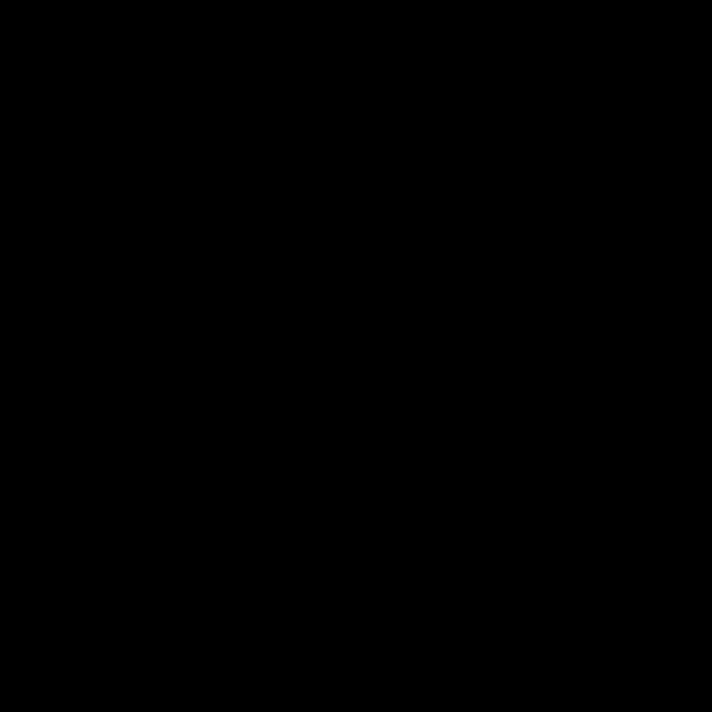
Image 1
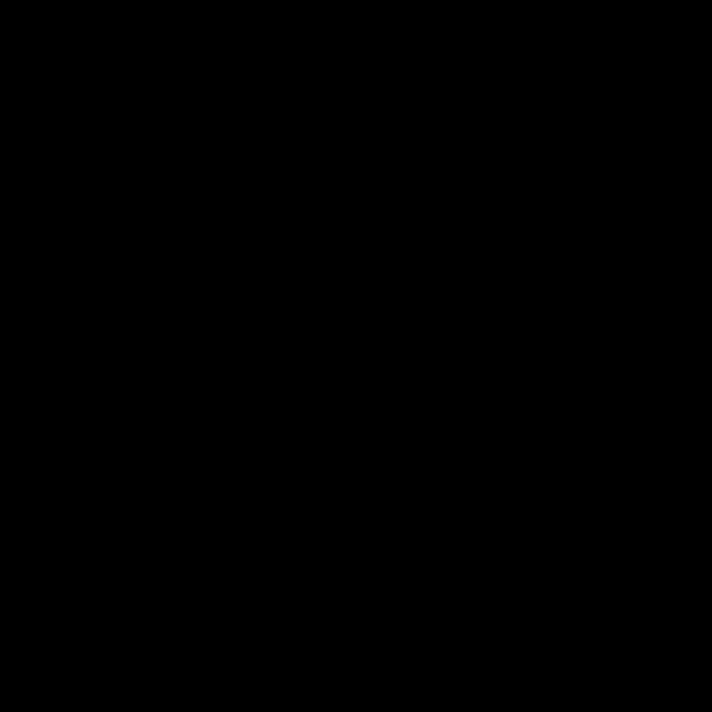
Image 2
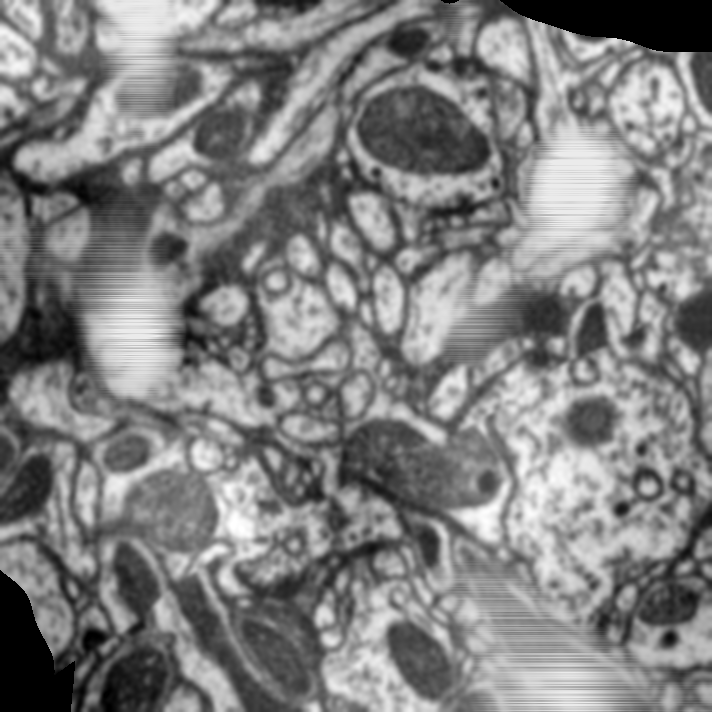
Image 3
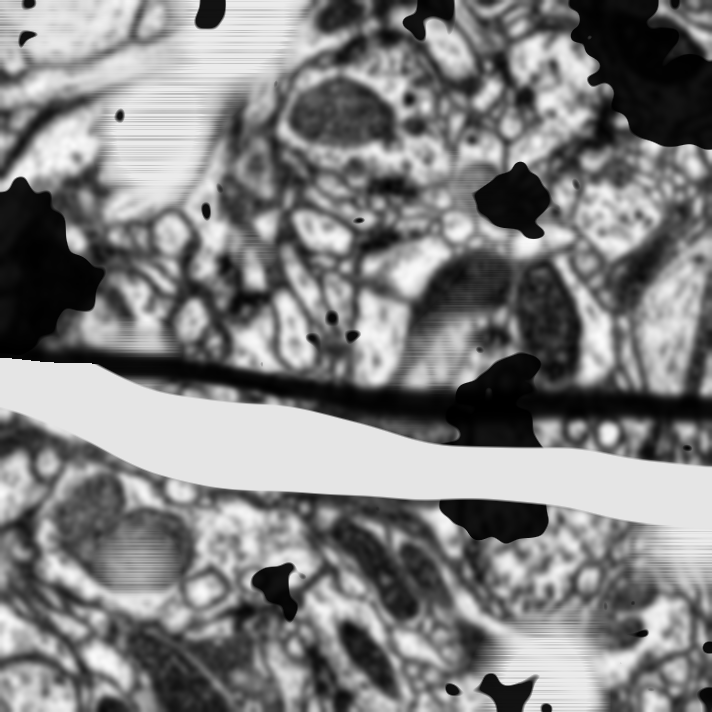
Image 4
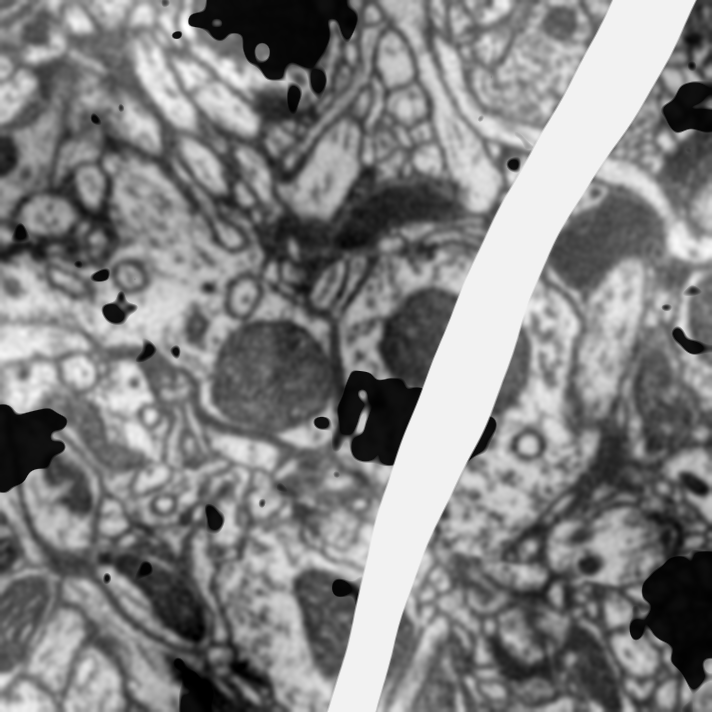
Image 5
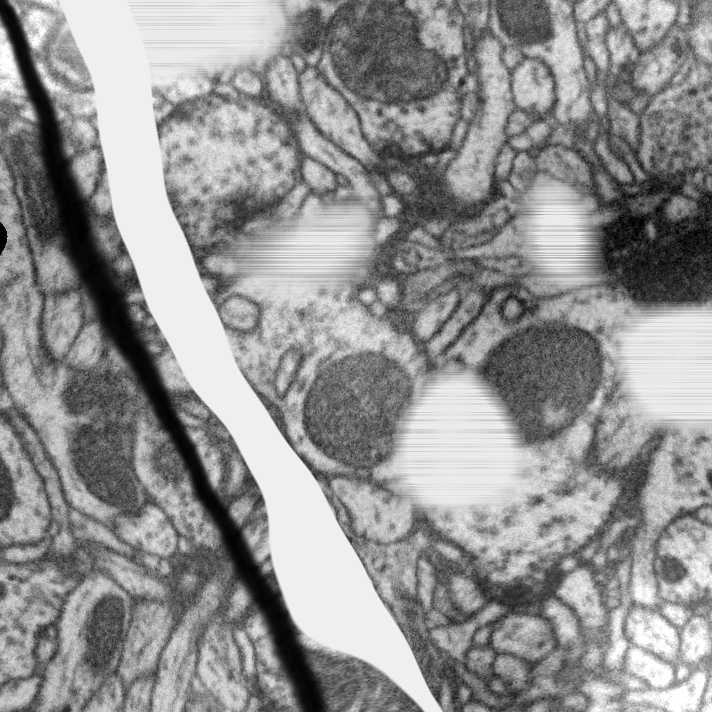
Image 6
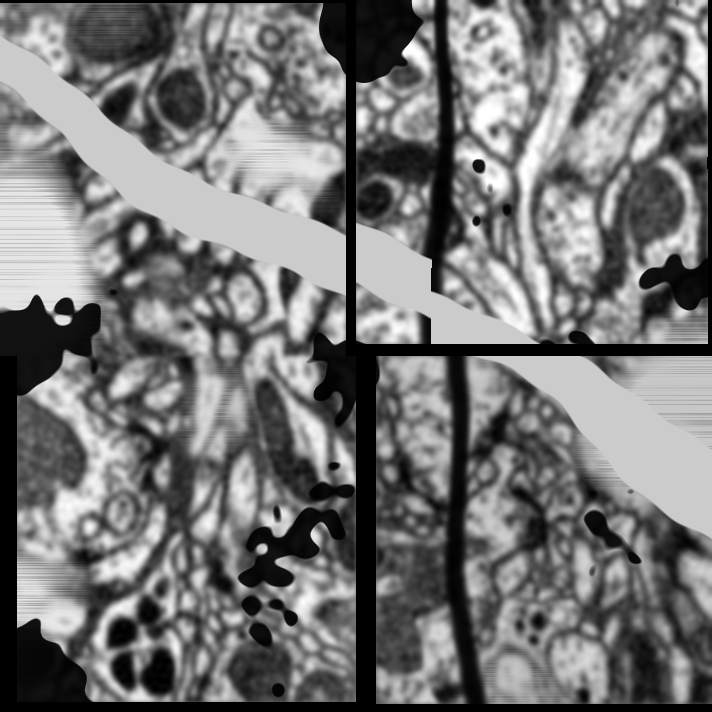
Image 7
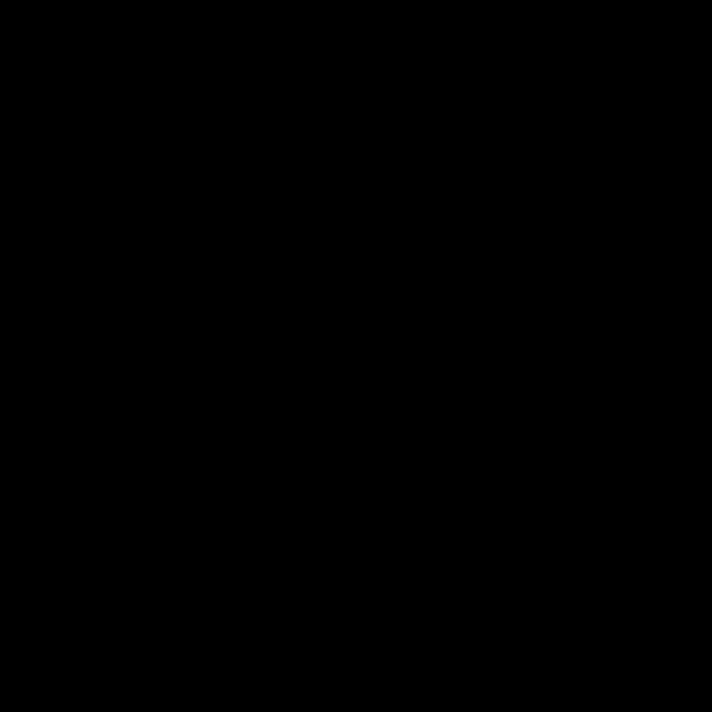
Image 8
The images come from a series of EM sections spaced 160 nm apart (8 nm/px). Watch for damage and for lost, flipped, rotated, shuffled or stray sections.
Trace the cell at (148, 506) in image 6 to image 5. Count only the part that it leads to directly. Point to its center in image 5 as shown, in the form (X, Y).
(110, 521)

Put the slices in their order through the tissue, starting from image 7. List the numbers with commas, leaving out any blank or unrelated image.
7, 4, 3, 5, 6

